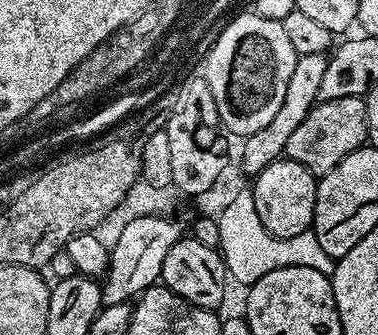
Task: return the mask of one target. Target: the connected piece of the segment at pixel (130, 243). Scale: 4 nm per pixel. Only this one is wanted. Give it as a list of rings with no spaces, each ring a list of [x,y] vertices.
[[[157,214],[131,220],[127,228],[118,234],[116,245],[109,250],[109,269],[100,283],[101,305],[132,303],[140,298],[143,291],[158,285],[163,260],[182,237],[181,226],[173,216]]]

